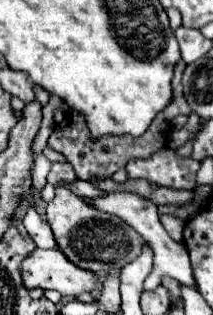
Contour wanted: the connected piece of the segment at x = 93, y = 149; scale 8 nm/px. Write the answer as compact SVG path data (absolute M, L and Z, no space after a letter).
M179 60L177 66L175 66L175 72L173 72L173 98L167 104L167 108L155 116L155 120L151 122L151 126L147 128L147 132L143 136L139 136L139 138L133 138L133 136L101 136L101 138L95 140L91 136L89 128L87 128L85 116L75 112L75 110L69 110L67 118L63 122L59 122L53 130L53 134L49 136L49 142L47 142L49 148L65 154L69 164L75 168L77 178L81 178L81 180L91 180L95 176L113 176L129 160L147 158L147 156L155 154L157 150L165 148L165 144L167 144L167 134L169 134L169 128L171 128L171 120L179 114L187 114L187 116L191 114L191 110L187 108L187 102L183 100L183 90L181 90L183 68L185 68L185 62Z

